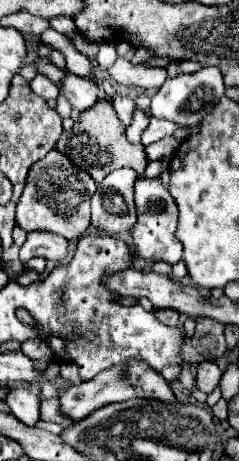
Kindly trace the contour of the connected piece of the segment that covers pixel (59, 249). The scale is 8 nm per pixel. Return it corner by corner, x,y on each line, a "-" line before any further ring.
29,233
25,245
19,251
19,259
25,263
33,257
43,257
53,263
67,263
69,259
69,243
67,239
61,239
61,235
49,235
49,233

